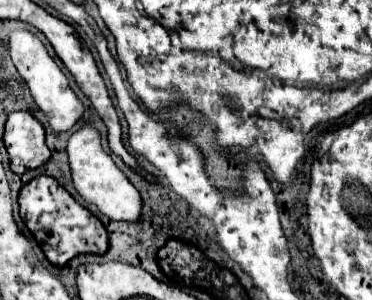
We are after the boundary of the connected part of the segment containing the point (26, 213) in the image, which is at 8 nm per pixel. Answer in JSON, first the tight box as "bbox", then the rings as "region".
{"bbox":[18,176,108,266],"region":[[[36,176],[30,180],[20,190],[18,202],[24,224],[54,266],[64,266],[78,254],[104,254],[108,250],[108,234],[104,224],[92,212],[88,212],[88,208],[78,204],[54,178]]]}

